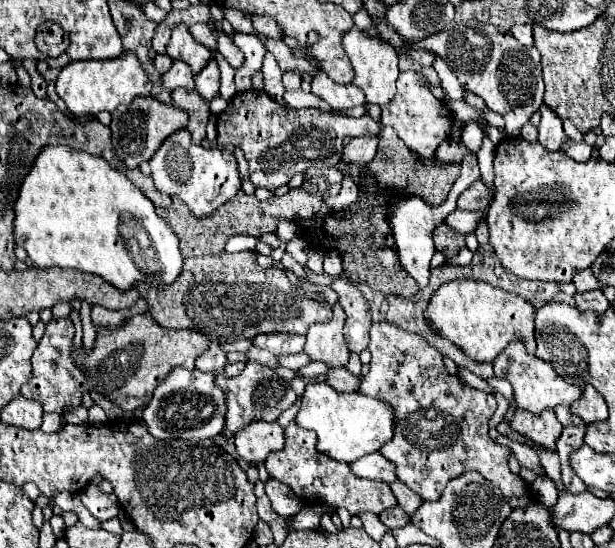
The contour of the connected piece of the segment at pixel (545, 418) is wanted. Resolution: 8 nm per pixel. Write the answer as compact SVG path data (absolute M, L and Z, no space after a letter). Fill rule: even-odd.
M517 410L511 420L511 428L545 448L555 448L555 442L563 430L553 410L545 410L541 416L523 414L523 410Z

